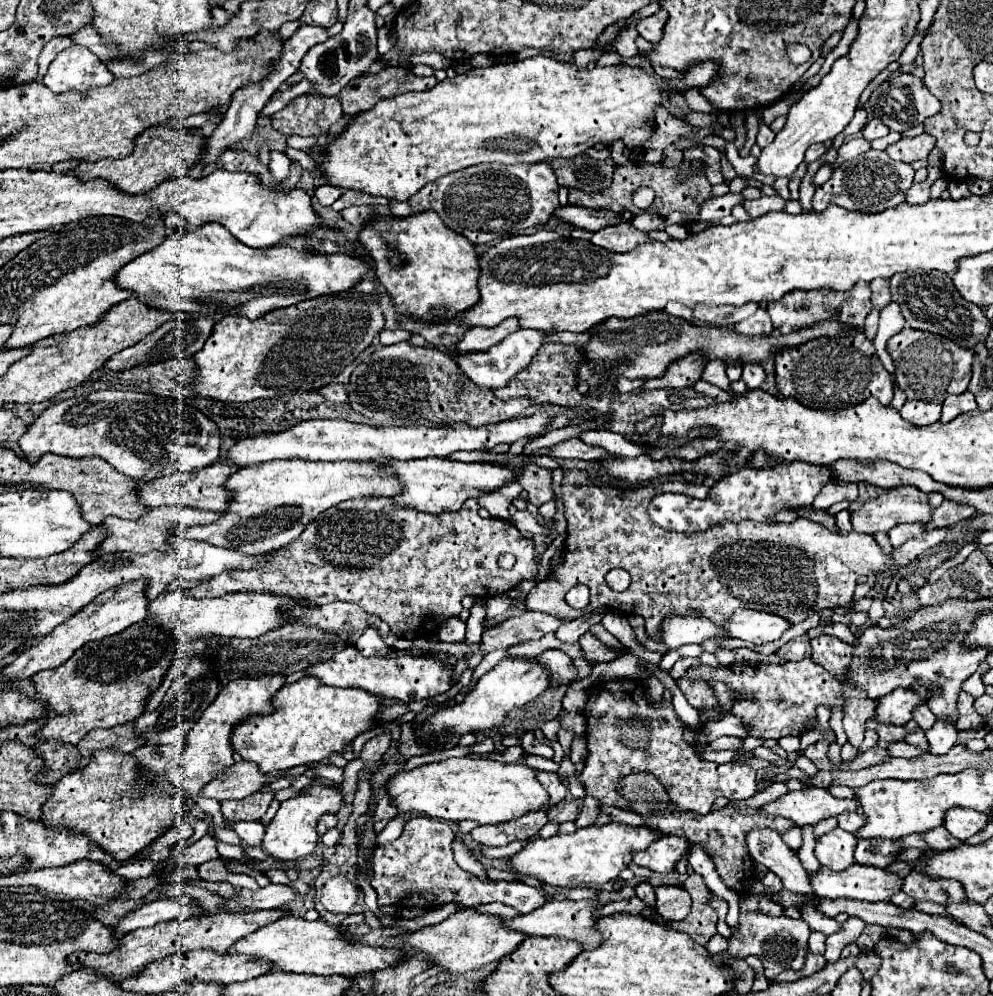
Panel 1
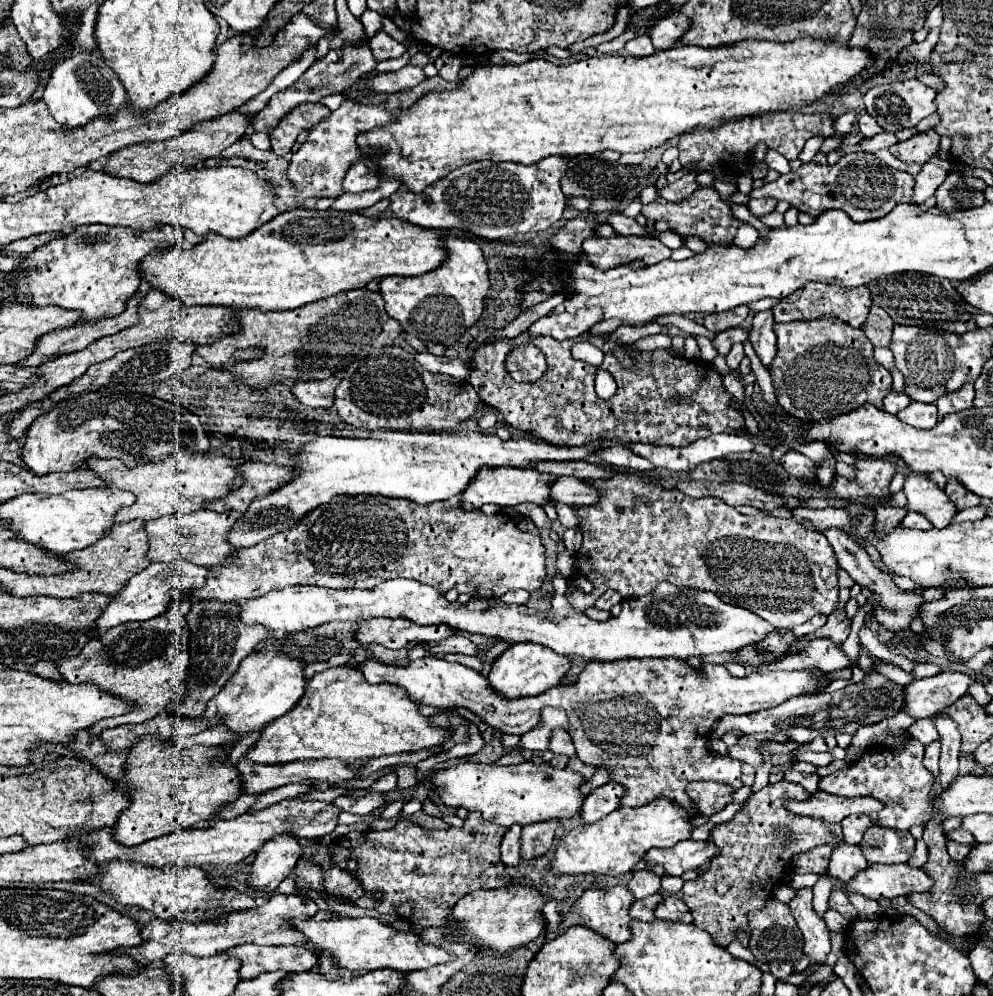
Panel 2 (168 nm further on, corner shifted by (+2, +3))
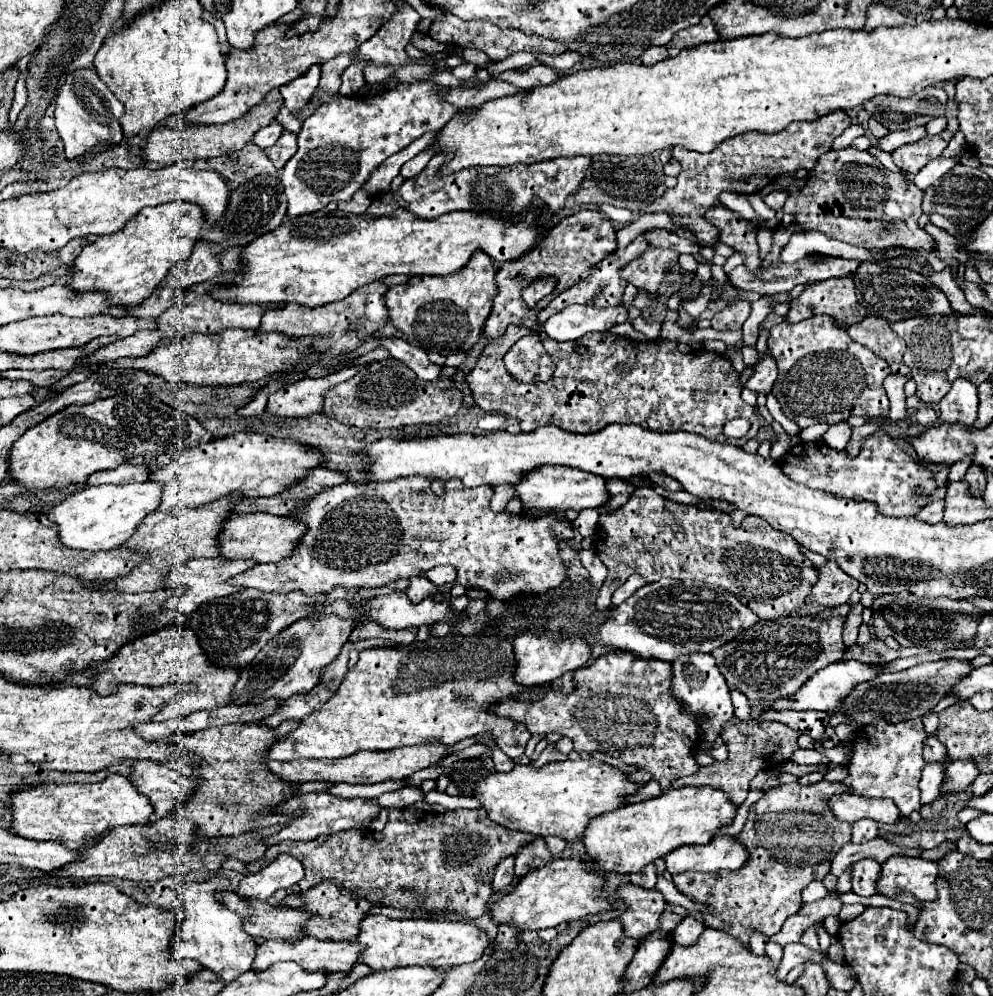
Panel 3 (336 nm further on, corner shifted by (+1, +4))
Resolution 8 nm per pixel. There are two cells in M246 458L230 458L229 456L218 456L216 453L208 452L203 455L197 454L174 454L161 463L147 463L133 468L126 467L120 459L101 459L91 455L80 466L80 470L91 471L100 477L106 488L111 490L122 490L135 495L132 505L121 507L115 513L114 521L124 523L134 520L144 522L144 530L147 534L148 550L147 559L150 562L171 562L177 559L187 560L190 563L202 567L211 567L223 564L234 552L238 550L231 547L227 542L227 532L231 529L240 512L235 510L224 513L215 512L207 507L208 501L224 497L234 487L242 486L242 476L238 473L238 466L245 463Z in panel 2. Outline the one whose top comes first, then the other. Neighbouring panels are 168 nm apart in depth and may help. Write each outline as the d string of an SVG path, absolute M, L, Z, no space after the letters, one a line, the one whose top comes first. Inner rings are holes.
M208 452L197 454L174 454L161 463L147 463L133 468L126 467L120 459L101 459L91 455L80 466L80 470L91 471L100 477L106 488L122 490L135 495L132 505L121 507L115 513L114 521L124 523L134 520L143 522L171 514L187 514L207 508L208 501L224 497L234 487L242 486L238 466L246 458L230 458Z
M210 508L198 509L187 514L171 514L144 522L147 534L147 559L150 562L171 562L177 559L187 560L202 567L223 564L238 550L227 542L227 532L231 529L240 512L235 510L224 513Z

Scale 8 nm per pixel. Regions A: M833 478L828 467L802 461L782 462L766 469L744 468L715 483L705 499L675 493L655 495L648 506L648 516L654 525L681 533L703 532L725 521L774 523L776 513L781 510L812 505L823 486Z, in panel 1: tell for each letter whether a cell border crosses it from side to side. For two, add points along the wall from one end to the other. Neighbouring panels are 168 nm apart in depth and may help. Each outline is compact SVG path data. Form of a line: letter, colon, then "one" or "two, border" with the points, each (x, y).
A: one

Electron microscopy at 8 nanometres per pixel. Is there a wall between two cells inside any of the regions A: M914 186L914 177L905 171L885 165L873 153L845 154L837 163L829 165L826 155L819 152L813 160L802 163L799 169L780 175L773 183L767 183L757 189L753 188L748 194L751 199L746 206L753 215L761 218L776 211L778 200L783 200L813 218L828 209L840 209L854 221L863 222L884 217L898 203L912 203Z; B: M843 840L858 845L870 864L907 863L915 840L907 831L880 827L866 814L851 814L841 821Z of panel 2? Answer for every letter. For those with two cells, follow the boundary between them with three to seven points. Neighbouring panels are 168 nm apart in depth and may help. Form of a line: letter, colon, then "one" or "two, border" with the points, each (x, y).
A: two, border (751, 198), (770, 196), (778, 199)
B: two, border (874, 824), (864, 831), (858, 844)

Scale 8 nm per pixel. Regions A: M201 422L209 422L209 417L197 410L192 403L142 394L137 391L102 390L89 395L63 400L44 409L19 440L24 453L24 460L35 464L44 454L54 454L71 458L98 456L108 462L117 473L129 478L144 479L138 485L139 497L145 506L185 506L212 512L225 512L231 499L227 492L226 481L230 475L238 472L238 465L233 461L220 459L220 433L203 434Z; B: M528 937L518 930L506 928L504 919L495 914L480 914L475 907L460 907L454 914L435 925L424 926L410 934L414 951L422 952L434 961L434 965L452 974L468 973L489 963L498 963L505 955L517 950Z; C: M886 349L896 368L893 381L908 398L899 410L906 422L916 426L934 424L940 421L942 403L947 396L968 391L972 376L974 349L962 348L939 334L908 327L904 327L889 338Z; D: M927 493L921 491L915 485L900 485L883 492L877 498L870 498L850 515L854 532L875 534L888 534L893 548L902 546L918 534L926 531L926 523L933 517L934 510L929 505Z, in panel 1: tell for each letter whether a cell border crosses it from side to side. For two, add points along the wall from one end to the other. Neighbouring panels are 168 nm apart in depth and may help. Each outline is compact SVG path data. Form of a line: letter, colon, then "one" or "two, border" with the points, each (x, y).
A: two, border (219, 459), (199, 469), (177, 471), (170, 475), (157, 477), (145, 482)
B: one
C: two, border (907, 399), (924, 401), (941, 403)
D: two, border (925, 523), (921, 521), (902, 522), (895, 525), (888, 533)

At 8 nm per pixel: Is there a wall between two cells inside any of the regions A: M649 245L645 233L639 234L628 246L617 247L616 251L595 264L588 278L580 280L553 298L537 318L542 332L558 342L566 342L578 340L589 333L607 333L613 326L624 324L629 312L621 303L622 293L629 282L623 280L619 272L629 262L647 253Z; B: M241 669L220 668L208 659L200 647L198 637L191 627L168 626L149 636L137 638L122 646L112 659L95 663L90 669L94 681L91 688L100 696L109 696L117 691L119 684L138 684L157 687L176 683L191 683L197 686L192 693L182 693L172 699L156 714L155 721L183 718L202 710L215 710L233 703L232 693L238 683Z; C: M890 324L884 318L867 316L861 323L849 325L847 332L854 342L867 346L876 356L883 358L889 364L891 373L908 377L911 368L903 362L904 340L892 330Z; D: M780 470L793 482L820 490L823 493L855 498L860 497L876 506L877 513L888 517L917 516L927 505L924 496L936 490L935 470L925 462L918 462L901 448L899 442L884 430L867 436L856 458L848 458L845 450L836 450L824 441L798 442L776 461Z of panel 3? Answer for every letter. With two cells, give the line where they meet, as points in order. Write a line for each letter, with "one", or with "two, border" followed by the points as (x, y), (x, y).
A: two, border (620, 304), (603, 307), (582, 304), (567, 305), (551, 315), (541, 327)
B: one
C: one
D: one

